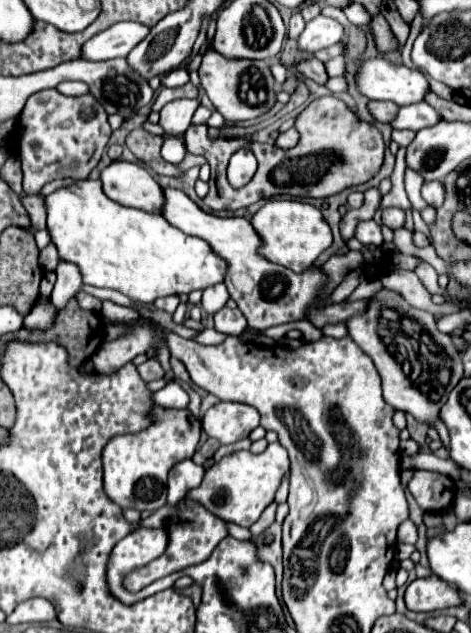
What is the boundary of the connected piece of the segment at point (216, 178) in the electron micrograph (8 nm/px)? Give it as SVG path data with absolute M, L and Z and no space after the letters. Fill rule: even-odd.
M321 97L315 99L313 103L309 103L299 117L295 119L295 129L299 129L301 139L295 147L291 149L279 149L275 145L269 143L259 143L257 141L247 141L244 138L237 138L235 141L231 139L217 139L211 141L207 135L207 125L191 125L185 131L185 141L187 141L187 151L189 153L197 153L203 155L207 159L207 163L211 165L211 179L209 179L209 195L203 199L213 211L237 211L241 207L249 207L253 203L257 203L259 199L271 199L275 195L293 195L293 197L313 197L313 199L325 199L331 195L341 193L347 187L353 185L363 185L369 179L373 179L377 175L377 171L383 165L383 153L385 153L385 143L381 137L381 131L367 121L361 121L355 113L351 113L347 109L347 105L335 97ZM249 145L259 161L259 169L255 173L255 177L241 189L233 189L227 181L227 161L229 157L239 149Z

